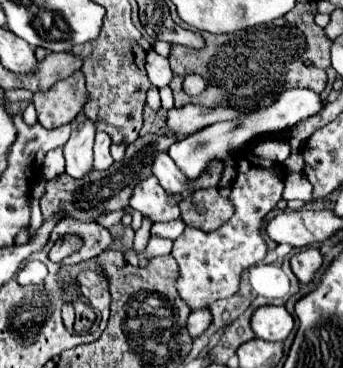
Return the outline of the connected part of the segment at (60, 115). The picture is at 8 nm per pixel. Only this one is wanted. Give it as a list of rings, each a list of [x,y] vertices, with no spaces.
[[[74,72],[66,80],[58,80],[48,92],[34,94],[38,122],[47,129],[70,124],[78,114],[84,112],[86,102],[88,92],[82,72]]]

